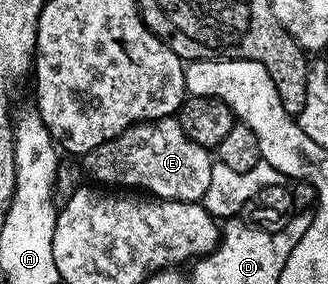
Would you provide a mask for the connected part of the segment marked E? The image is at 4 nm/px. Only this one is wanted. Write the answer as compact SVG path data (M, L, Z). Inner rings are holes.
M174 117L137 123L81 156L80 162L83 172L89 178L91 175L95 184L107 183L110 189L139 187L139 192L147 196L181 203L197 203L208 193L215 165L211 152L196 145Z

